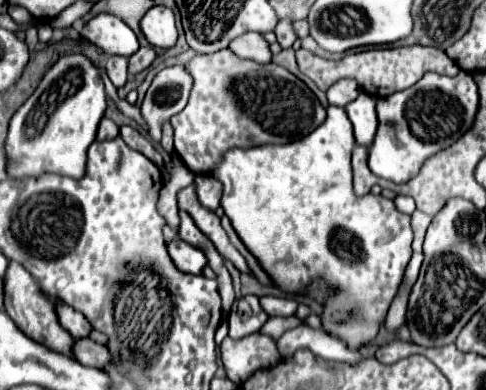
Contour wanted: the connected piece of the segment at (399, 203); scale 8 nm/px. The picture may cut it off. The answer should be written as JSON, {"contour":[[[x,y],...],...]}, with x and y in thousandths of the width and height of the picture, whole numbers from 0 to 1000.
{"contour":[[[813,503],[809,518],[813,518],[813,528],[817,528],[821,544],[850,549],[850,538],[854,538],[854,518],[850,518],[850,508],[842,508],[842,503]]]}

